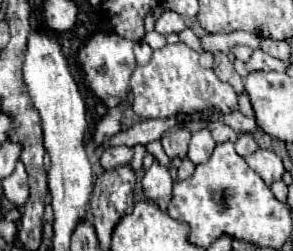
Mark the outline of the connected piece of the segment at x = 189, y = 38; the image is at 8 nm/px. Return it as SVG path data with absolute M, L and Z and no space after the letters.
M184 28L178 36L180 36L180 40L182 40L184 44L188 44L192 50L196 50L196 52L204 52L204 50L200 48L200 40L198 40L198 36L196 36L190 28Z

